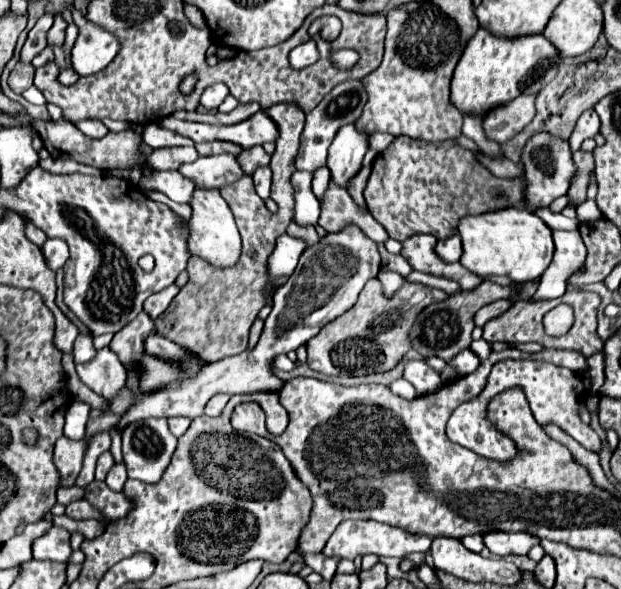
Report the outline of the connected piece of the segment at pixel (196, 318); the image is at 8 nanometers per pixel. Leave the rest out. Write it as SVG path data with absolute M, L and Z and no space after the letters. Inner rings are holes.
M276 104L276 106L266 108L264 114L270 120L274 120L274 124L278 124L280 138L286 140L286 142L278 142L276 140L276 152L272 154L272 160L270 160L270 170L272 170L270 198L278 204L278 212L276 214L270 214L266 210L264 200L258 198L258 194L254 192L254 186L252 186L252 178L250 176L242 176L242 180L238 180L234 184L228 184L226 188L220 188L222 198L232 208L234 222L238 226L240 238L242 238L242 254L240 254L240 260L234 266L230 266L230 268L214 268L212 264L208 264L202 258L190 258L188 268L186 268L188 274L190 274L188 284L180 290L180 294L174 298L174 302L170 304L170 308L156 320L156 332L160 336L164 336L164 338L172 340L174 344L190 350L192 354L196 354L198 358L202 358L204 362L216 362L216 360L222 360L222 356L240 354L240 352L244 352L248 348L248 332L250 332L252 322L258 318L258 312L264 306L272 306L272 294L270 296L264 294L264 288L268 284L268 270L266 270L268 258L270 258L270 254L272 254L272 250L276 246L276 238L286 232L286 228L288 228L288 224L290 224L290 220L294 216L294 190L290 186L290 176L296 170L294 168L294 158L298 154L300 134L302 134L302 128L304 128L304 112L298 106L294 106L294 104Z

